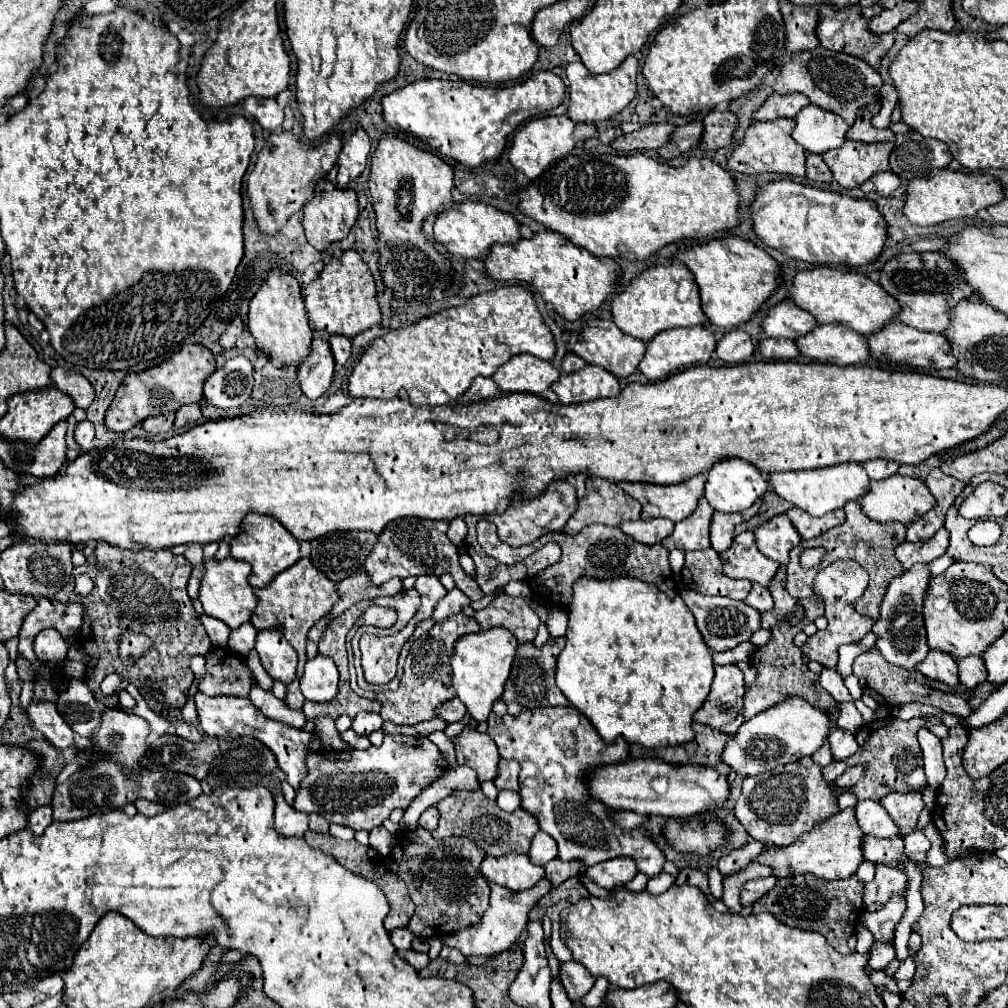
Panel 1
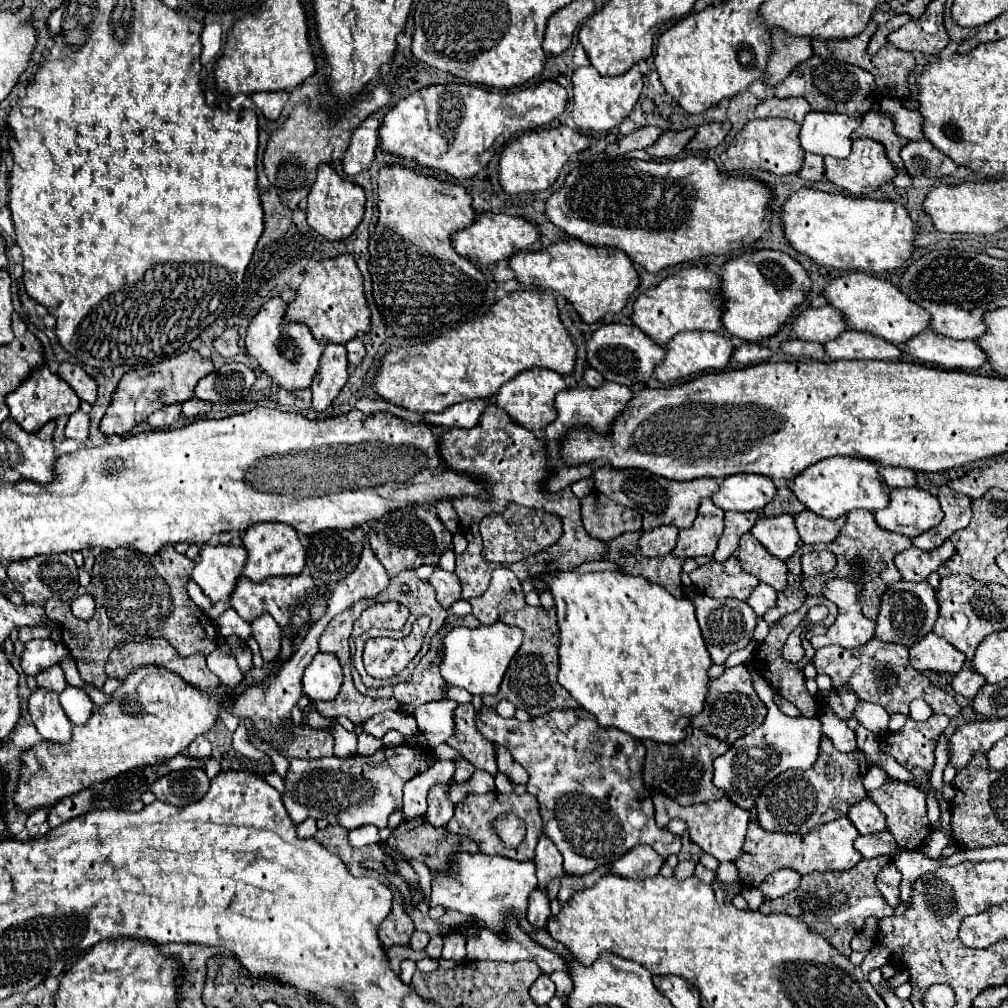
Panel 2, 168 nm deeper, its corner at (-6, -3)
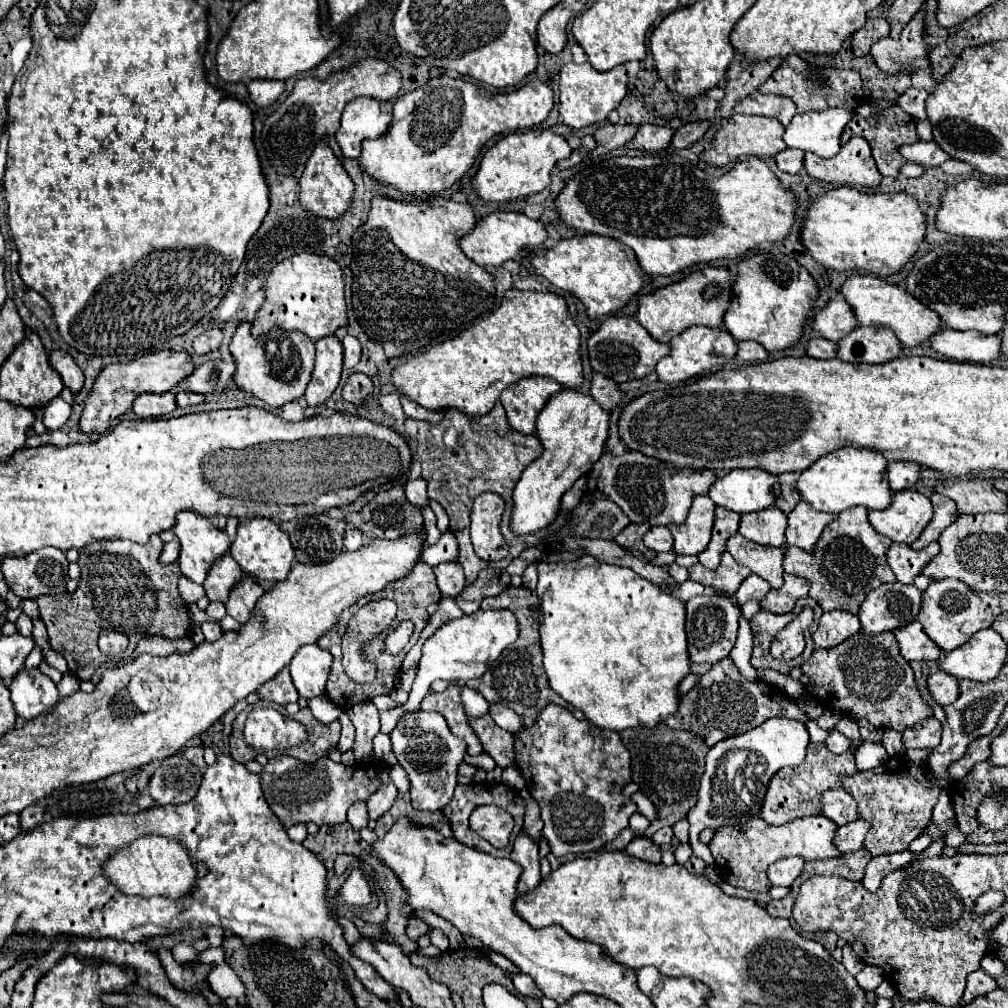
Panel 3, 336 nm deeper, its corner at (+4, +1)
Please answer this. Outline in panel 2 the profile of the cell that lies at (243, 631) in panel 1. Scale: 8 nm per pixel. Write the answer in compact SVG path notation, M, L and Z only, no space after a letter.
M227 609L227 611L215 621L215 627L217 627L219 635L223 635L223 637L237 635L243 643L247 643L247 641L253 637L251 625L249 625L245 619L241 619L235 609Z

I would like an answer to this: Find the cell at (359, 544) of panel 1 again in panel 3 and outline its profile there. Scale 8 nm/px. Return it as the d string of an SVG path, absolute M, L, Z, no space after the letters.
M321 513L299 517L295 523L295 531L289 533L289 537L299 563L327 563L343 551L343 519L333 519Z

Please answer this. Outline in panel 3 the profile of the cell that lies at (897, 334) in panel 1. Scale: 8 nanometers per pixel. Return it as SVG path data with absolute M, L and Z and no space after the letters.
M943 329L931 339L931 347L953 359L965 363L991 363L1001 355L1001 337L983 335L977 331Z

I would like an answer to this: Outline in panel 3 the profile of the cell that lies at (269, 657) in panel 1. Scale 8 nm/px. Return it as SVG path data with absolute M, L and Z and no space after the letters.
M251 575L243 577L237 587L231 589L229 599L225 603L227 613L231 617L235 617L239 623L247 623L247 619L251 619L251 611L255 609L255 603L259 601L259 597L263 595L263 587L259 585L259 581Z

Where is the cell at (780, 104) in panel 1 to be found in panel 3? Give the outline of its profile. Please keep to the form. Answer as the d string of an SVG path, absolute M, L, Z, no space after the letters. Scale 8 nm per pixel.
M755 91L753 95L741 99L735 105L735 113L775 117L777 121L781 121L783 127L787 127L795 115L795 107L793 107L791 99L785 99L781 95L763 95L763 93Z

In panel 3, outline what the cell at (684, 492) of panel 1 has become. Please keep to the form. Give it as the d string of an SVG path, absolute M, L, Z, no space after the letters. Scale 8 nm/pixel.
M627 451L617 457L605 453L591 469L587 487L597 497L607 497L617 503L623 513L633 523L649 523L649 525L669 525L681 523L687 517L691 501L695 495L707 495L709 487L715 483L717 475L711 469L667 469L665 463L655 457L647 457L639 451Z

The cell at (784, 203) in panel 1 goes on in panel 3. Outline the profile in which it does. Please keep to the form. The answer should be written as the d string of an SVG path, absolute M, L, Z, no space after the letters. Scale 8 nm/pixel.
M839 187L811 199L801 237L805 249L829 269L857 269L889 277L917 253L925 227L925 213L907 193L859 193L853 187Z

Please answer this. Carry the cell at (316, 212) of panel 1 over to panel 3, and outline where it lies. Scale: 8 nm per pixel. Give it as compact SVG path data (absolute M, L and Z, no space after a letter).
M319 141L317 147L313 149L313 153L311 153L311 157L307 161L307 167L305 167L299 183L301 183L299 201L313 215L327 217L327 219L337 219L351 205L353 181L349 179L349 175L345 173L341 161L335 157L335 153L331 151L331 147L325 141Z

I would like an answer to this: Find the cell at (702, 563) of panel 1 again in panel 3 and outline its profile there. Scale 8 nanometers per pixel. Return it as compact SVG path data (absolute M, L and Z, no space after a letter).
M727 551L723 553L723 559L721 559L721 565L717 569L705 569L701 563L689 567L689 577L701 585L707 585L707 587L715 587L715 589L721 589L729 595L733 595L737 591L737 587L741 585L743 579L747 579L753 571L749 567L743 567L739 565Z

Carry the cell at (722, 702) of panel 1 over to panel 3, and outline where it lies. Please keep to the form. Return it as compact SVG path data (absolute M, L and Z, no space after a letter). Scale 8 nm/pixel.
M721 659L713 663L713 667L699 677L697 685L679 697L677 713L665 717L665 725L671 729L685 729L699 735L709 747L715 743L737 735L737 731L751 731L757 725L765 723L773 717L791 717L801 723L807 723L811 717L803 713L795 699L789 699L779 687L769 685L765 681L753 683L745 679L731 659Z

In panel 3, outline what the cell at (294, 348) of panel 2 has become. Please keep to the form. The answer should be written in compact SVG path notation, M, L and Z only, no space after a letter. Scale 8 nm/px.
M243 323L237 327L233 339L231 339L231 355L235 355L235 373L233 373L233 381L235 385L241 389L241 391L249 391L253 397L265 401L271 409L279 409L283 407L285 403L291 403L291 401L297 401L305 389L307 389L307 383L311 379L311 373L313 373L313 359L315 359L315 345L313 341L303 335L303 333L285 333L285 337L257 337L253 339L249 335L249 329L251 325L249 323Z

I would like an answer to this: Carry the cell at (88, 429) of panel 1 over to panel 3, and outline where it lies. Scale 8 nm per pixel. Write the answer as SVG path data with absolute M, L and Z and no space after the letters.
M55 397L53 401L49 401L45 407L43 407L43 423L49 431L55 431L59 427L65 425L65 421L69 419L69 411L71 411L71 405L65 403L61 397Z

